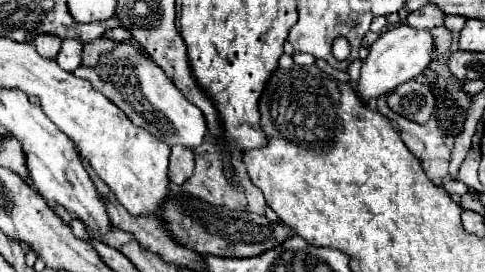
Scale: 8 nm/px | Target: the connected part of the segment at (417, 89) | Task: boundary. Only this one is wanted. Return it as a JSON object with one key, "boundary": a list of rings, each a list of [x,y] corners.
{"boundary":[[[409,80],[401,86],[397,86],[391,94],[387,94],[387,106],[417,124],[425,124],[435,110],[435,98],[427,86],[423,86],[417,80]]]}

